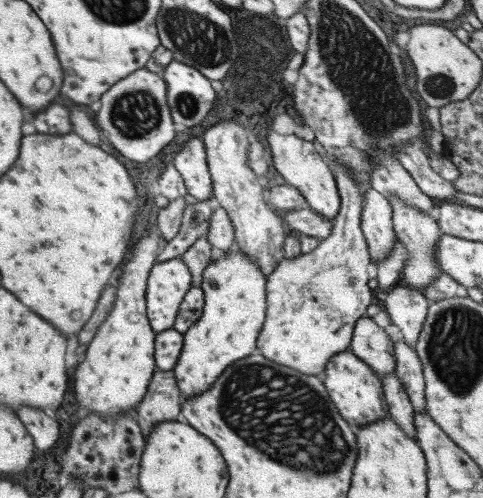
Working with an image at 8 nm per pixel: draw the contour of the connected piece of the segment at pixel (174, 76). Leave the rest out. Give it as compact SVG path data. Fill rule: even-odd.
M175 60L164 67L161 76L165 81L165 98L172 122L187 129L199 124L215 100L207 77Z

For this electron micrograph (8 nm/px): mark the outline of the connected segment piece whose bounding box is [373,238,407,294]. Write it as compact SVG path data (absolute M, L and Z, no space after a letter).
M395 238L395 244L393 244L393 250L391 254L387 256L386 260L379 263L373 263L377 270L375 272L375 280L377 280L377 286L375 286L375 292L379 294L385 294L391 290L392 286L397 284L403 271L403 262L407 258L407 252L403 248L403 244Z

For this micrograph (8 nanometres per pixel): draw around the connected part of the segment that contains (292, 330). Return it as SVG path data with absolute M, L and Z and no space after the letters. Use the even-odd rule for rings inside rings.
M329 162L339 195L339 210L333 218L333 229L324 239L320 239L311 252L299 256L283 258L273 272L265 279L265 316L256 340L256 350L267 360L283 364L297 370L301 375L320 377L323 366L338 351L350 348L355 320L365 316L365 308L374 302L371 289L367 287L367 265L370 256L364 236L360 229L362 197L359 186L351 172L343 164Z

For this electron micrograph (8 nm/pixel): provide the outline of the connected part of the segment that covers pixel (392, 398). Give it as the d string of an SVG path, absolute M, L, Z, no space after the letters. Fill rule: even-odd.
M395 372L381 376L382 393L388 406L388 416L399 424L399 428L415 440L415 427L413 427L413 410L407 394Z

